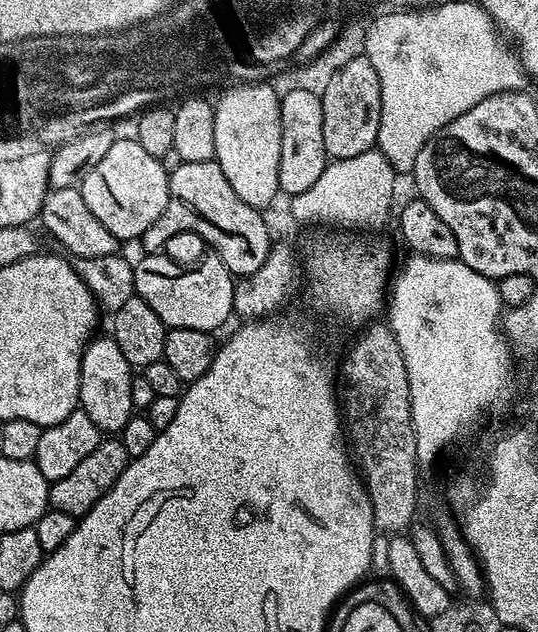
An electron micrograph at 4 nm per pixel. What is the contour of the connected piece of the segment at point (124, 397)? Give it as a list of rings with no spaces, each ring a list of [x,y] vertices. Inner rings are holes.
[[[92,338],[81,359],[81,385],[79,407],[97,425],[100,433],[122,433],[135,411],[133,405],[133,369],[125,361],[125,353],[116,345],[114,338]]]

